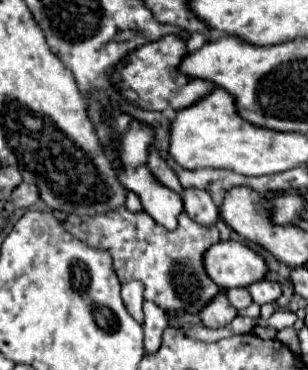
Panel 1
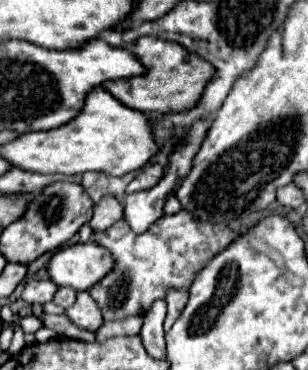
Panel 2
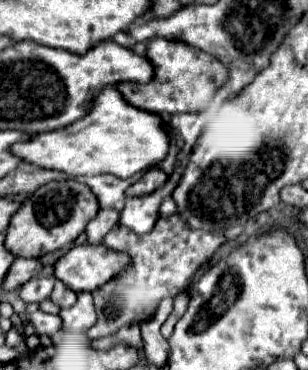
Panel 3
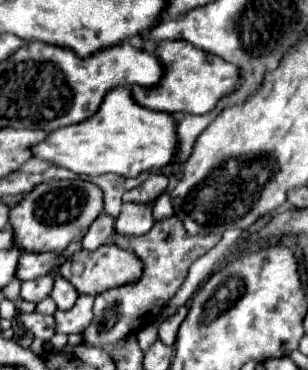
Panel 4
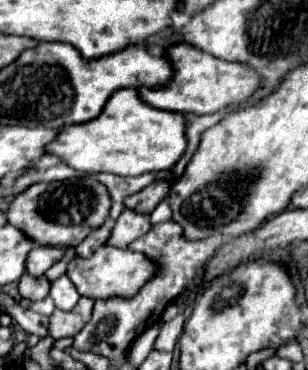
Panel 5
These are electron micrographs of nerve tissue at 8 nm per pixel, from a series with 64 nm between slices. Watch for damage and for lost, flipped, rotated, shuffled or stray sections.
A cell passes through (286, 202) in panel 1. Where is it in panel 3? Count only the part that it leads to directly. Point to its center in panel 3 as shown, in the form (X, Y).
(0, 211)

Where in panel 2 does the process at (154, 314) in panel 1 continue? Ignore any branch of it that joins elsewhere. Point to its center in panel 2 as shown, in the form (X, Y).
(154, 337)

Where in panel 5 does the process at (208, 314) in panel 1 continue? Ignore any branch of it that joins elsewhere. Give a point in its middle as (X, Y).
(64, 324)

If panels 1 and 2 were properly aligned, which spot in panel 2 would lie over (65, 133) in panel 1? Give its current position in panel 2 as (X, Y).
(242, 133)

